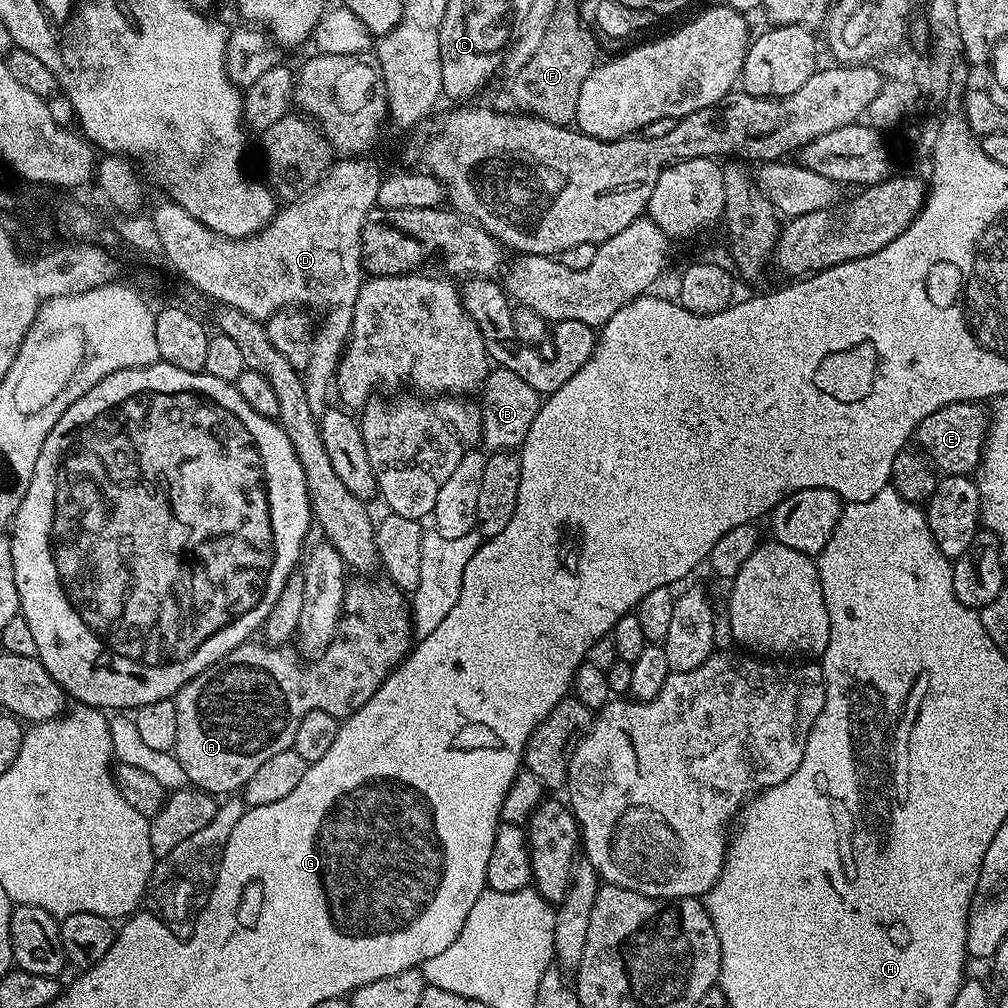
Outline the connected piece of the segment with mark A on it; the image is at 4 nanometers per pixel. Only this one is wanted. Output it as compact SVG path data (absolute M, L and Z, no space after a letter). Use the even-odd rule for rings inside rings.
M356 578L352 580L344 589L343 615L337 623L337 632L333 636L333 640L319 658L313 659L304 665L305 661L295 647L292 646L273 646L267 642L249 642L238 646L234 650L230 650L230 654L226 654L218 662L211 664L206 670L199 672L194 679L186 682L186 686L182 686L180 691L176 693L174 699L176 709L178 710L178 738L174 755L178 758L178 762L182 762L182 770L186 770L186 778L189 785L193 788L200 788L204 792L210 792L217 798L227 797L229 794L236 794L243 789L246 782L250 782L250 778L254 778L254 774L258 770L258 766L263 766L270 758L274 758L274 754L282 754L282 750L292 747L294 742L294 733L298 730L298 722L302 722L302 718L306 714L310 714L310 710L326 710L326 714L337 718L347 718L352 716L359 708L366 706L366 702L370 702L370 698L374 698L374 694L382 686L382 682L388 677L392 669L405 659L409 650L413 647L413 619L410 600L405 593L401 592L397 584L393 584L387 578L379 578L380 580L364 580L368 578Z

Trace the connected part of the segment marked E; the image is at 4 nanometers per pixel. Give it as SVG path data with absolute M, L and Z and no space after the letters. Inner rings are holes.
M961 402L947 404L942 410L934 410L930 418L922 418L914 437L919 451L928 457L937 473L945 476L966 476L975 473L984 456L984 441L988 439L990 416L979 403Z

